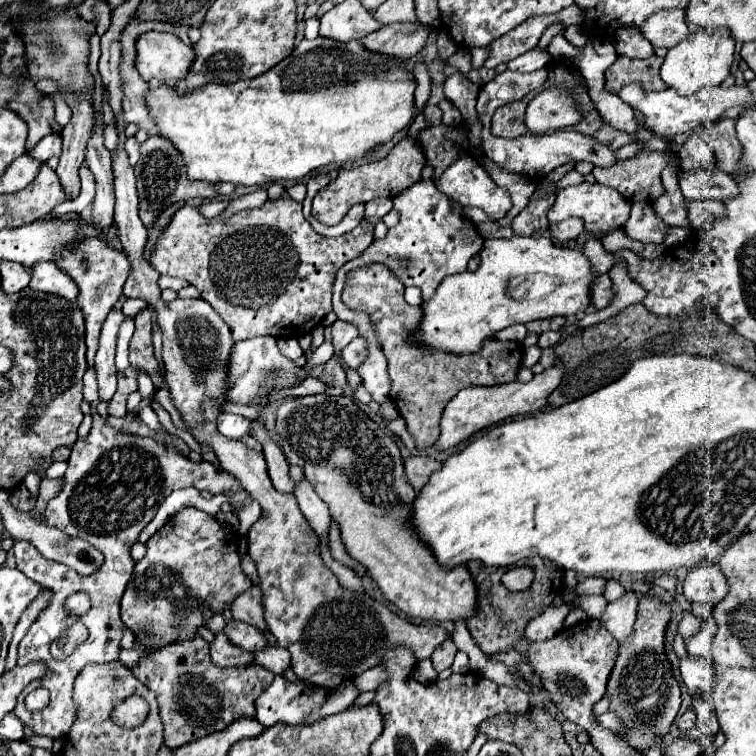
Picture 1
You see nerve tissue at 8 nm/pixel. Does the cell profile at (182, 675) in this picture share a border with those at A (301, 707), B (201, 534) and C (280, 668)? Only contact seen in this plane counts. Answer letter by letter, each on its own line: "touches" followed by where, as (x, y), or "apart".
A: touches (260, 694)
B: touches (170, 644)
C: touches (265, 668)

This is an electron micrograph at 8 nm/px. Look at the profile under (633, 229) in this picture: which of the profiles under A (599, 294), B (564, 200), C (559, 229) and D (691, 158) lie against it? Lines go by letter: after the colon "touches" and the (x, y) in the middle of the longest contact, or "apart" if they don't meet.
A: apart
B: touches (629, 215)
C: apart
D: apart

